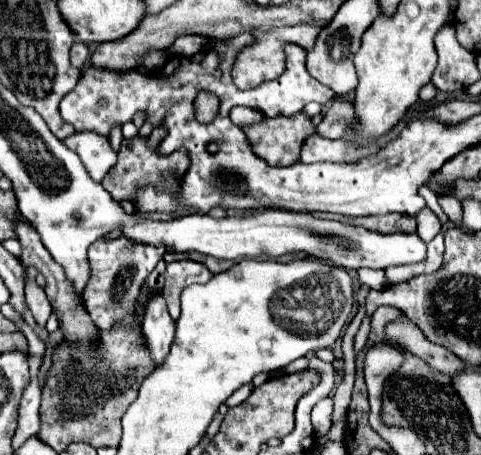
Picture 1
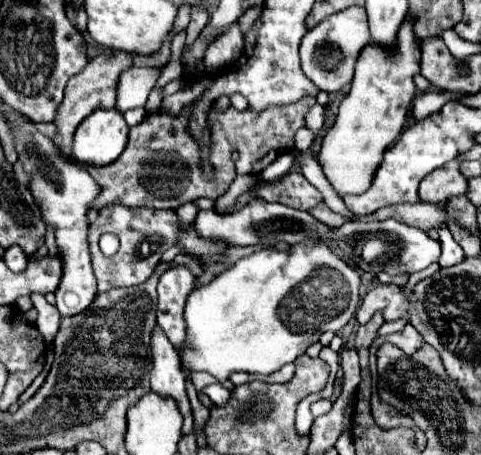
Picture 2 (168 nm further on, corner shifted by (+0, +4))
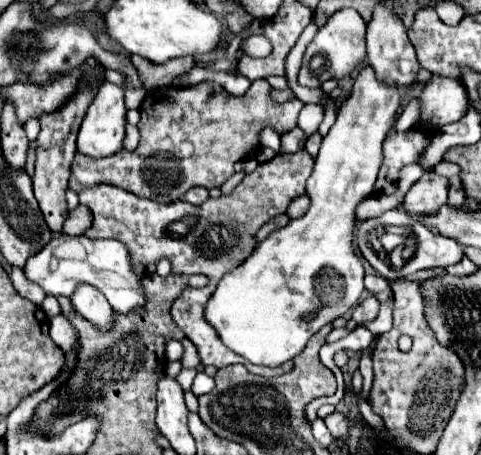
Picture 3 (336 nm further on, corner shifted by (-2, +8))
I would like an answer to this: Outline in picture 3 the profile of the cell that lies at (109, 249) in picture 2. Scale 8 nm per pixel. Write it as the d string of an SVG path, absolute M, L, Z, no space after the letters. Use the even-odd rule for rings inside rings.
M66 234L54 236L38 254L34 254L26 262L26 268L24 268L26 278L40 284L46 290L46 294L52 294L52 296L72 296L78 284L90 284L90 286L98 288L106 296L110 306L120 314L130 314L130 312L146 306L142 276L134 272L126 244L122 244L120 240L112 240L112 238L110 240L104 240L104 238L92 240L86 236L78 236L78 244L82 246L84 254L76 256L76 258L58 258L54 254L54 250L58 246L62 246L66 240L70 240L70 236L66 236Z

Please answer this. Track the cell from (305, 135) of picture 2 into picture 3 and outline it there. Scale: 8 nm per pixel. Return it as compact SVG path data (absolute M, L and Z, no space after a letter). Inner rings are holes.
M294 128L294 130L286 132L286 134L282 134L282 148L280 148L280 152L282 154L294 154L294 152L304 148L304 142L306 142L306 134L300 128Z

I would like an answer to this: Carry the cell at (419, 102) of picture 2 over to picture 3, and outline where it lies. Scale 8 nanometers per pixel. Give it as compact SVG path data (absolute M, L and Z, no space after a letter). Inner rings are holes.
M410 100L410 104L404 108L404 112L396 118L394 128L396 128L398 132L402 132L402 130L410 130L410 128L414 128L414 126L416 126L418 116L420 116L420 106L418 106L418 100Z

